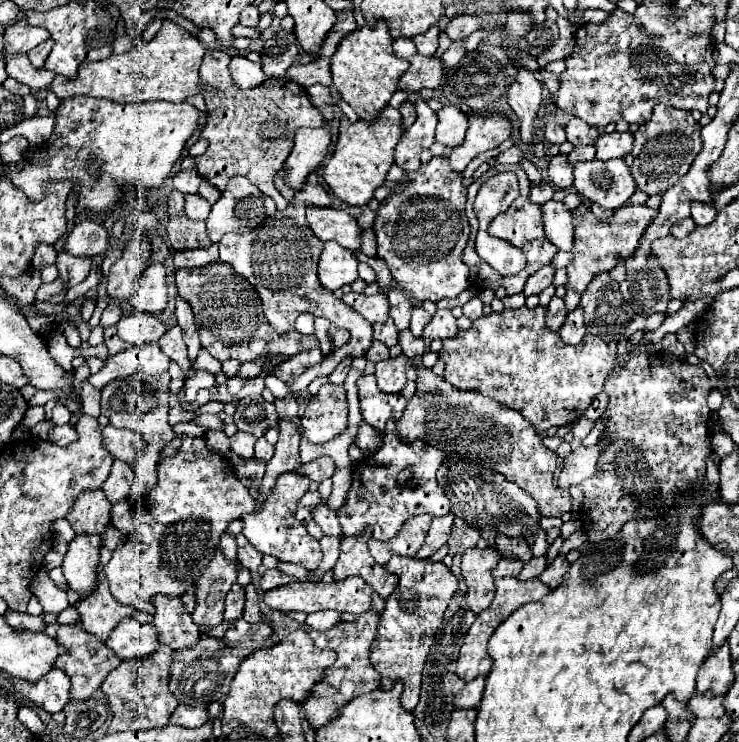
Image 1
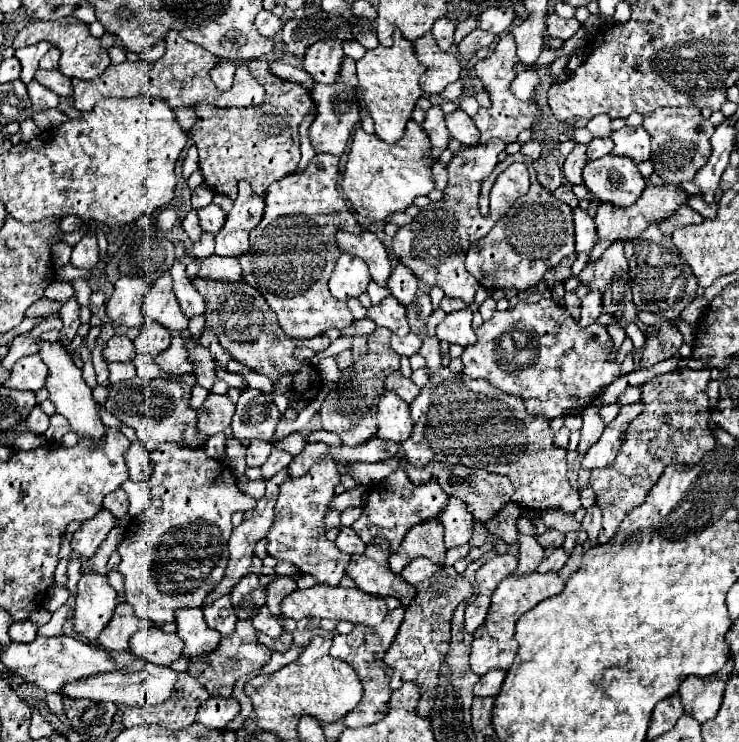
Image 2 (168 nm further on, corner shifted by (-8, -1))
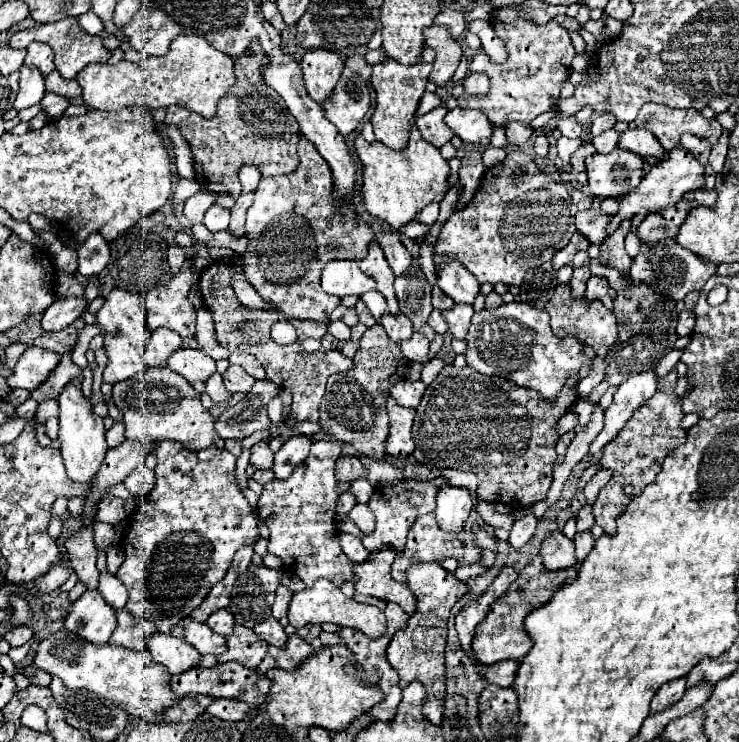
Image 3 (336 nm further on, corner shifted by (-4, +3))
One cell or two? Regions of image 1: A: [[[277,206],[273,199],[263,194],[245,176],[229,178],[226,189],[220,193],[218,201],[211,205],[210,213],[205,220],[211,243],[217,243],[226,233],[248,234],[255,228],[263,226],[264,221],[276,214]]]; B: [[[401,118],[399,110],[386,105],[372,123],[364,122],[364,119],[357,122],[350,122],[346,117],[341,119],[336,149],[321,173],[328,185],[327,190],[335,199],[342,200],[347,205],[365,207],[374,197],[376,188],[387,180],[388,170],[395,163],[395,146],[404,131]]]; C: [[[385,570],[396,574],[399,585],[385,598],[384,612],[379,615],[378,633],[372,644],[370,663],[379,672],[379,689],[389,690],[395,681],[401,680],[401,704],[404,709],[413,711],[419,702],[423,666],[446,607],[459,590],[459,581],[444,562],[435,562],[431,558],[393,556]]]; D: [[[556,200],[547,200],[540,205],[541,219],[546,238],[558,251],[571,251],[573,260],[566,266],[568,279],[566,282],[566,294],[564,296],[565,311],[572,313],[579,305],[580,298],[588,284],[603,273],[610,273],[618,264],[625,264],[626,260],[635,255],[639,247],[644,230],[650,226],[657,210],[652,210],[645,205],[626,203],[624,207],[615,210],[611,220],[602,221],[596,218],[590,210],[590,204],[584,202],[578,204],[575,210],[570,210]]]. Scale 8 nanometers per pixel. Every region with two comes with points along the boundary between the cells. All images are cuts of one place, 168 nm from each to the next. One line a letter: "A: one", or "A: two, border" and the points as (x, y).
A: one
B: one
C: one
D: two, border (571, 212), (572, 232), (571, 251)

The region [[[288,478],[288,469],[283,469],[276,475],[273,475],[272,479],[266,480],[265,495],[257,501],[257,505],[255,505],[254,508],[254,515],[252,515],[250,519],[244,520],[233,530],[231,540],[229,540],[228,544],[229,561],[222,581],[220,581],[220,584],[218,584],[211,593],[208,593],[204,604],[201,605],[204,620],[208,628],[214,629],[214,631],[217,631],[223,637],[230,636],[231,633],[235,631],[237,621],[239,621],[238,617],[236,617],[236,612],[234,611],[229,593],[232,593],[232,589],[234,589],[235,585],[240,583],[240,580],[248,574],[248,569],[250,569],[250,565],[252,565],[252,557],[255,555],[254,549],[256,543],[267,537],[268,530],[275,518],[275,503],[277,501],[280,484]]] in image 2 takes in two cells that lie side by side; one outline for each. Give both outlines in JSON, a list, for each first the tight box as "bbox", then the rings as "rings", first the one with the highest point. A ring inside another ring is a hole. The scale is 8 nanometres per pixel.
[{"bbox":[201,469,288,608],"rings":[[[283,469],[280,470],[280,472],[276,475],[273,475],[272,479],[266,480],[265,495],[259,501],[257,501],[257,505],[255,505],[254,508],[254,515],[252,515],[250,519],[244,520],[238,525],[238,527],[234,528],[231,535],[231,540],[229,540],[228,544],[229,561],[224,577],[222,578],[222,581],[220,581],[220,584],[218,584],[218,586],[216,586],[211,593],[208,593],[204,604],[201,605],[201,608],[209,607],[210,605],[214,604],[216,599],[220,599],[220,597],[232,593],[232,589],[234,589],[235,585],[240,583],[240,580],[242,580],[244,576],[248,574],[248,569],[250,569],[250,565],[252,565],[252,557],[255,555],[254,549],[256,543],[267,537],[268,530],[270,529],[270,526],[275,518],[275,503],[277,501],[277,494],[279,492],[280,484],[282,484],[288,478],[288,469]]]},{"bbox":[203,594,239,637],"rings":[[[230,594],[216,599],[209,607],[203,607],[203,616],[208,628],[214,629],[223,637],[230,636],[239,621]]]}]

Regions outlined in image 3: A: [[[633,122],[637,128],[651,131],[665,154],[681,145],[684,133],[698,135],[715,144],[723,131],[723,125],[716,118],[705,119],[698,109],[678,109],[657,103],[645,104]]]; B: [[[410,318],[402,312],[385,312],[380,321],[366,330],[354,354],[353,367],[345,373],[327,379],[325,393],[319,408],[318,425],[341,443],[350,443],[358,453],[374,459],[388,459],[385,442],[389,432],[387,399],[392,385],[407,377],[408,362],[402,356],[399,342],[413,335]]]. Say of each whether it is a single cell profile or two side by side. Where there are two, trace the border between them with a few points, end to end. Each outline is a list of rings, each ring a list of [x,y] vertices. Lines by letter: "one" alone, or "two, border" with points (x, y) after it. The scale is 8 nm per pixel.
A: one
B: two, border (378, 322), (384, 331), (394, 341), (398, 342)

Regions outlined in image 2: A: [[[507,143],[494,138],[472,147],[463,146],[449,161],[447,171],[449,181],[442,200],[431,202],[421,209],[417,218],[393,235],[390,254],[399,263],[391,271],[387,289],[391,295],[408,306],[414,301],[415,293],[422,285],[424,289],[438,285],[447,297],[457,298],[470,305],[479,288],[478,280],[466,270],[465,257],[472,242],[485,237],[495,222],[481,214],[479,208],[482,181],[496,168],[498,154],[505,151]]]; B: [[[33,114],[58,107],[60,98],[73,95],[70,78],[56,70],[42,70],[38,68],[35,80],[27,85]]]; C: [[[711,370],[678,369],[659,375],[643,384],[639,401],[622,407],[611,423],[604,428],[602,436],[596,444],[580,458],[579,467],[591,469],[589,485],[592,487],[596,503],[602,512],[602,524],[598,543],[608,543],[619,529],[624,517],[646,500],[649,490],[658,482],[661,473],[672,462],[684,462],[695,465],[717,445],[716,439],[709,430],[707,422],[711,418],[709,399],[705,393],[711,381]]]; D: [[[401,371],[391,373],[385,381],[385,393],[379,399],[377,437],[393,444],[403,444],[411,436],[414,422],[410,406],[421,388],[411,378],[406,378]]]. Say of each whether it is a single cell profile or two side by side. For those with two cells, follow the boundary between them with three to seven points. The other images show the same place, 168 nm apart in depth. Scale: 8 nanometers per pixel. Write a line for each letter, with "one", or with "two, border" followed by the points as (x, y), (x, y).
A: two, border (399, 262), (401, 261), (411, 270), (420, 285)
B: two, border (34, 80), (50, 88), (61, 97)
C: two, border (640, 398), (644, 408), (623, 431), (621, 445), (613, 461), (591, 470)
D: two, border (385, 390), (392, 390), (408, 404)

